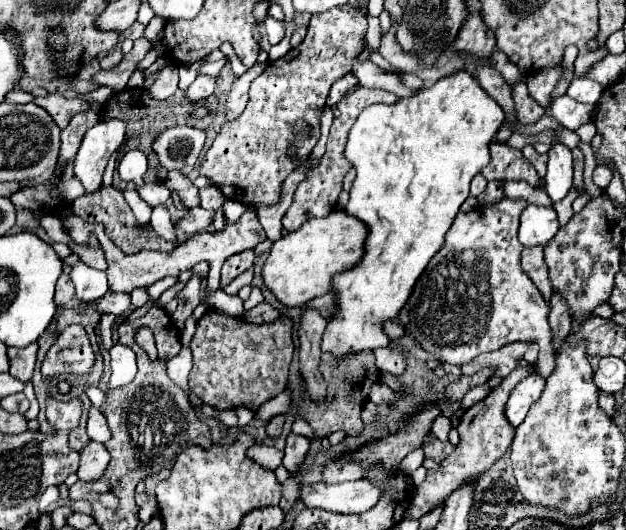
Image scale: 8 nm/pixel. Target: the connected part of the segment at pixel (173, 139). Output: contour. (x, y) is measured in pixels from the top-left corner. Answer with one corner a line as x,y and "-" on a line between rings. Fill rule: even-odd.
173,126
155,140
153,150
159,162
167,170
179,170
185,176
195,168
195,162
203,150
205,132
193,126

